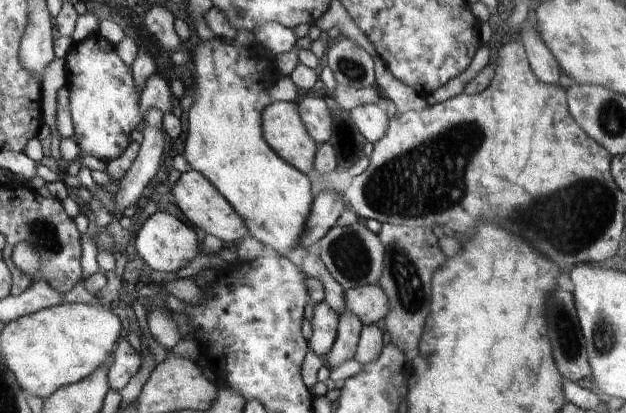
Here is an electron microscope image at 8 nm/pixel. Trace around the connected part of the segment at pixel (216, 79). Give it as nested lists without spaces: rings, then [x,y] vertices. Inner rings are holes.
[[[217,36],[206,41],[200,40],[190,51],[194,64],[195,92],[192,94],[193,103],[188,114],[186,142],[181,155],[188,162],[190,169],[203,173],[231,202],[246,222],[252,237],[268,244],[281,256],[290,255],[296,248],[301,249],[315,198],[307,175],[285,162],[263,137],[263,109],[272,103],[267,89],[283,75],[276,64],[276,55],[256,41],[249,46],[242,46],[234,39]]]

